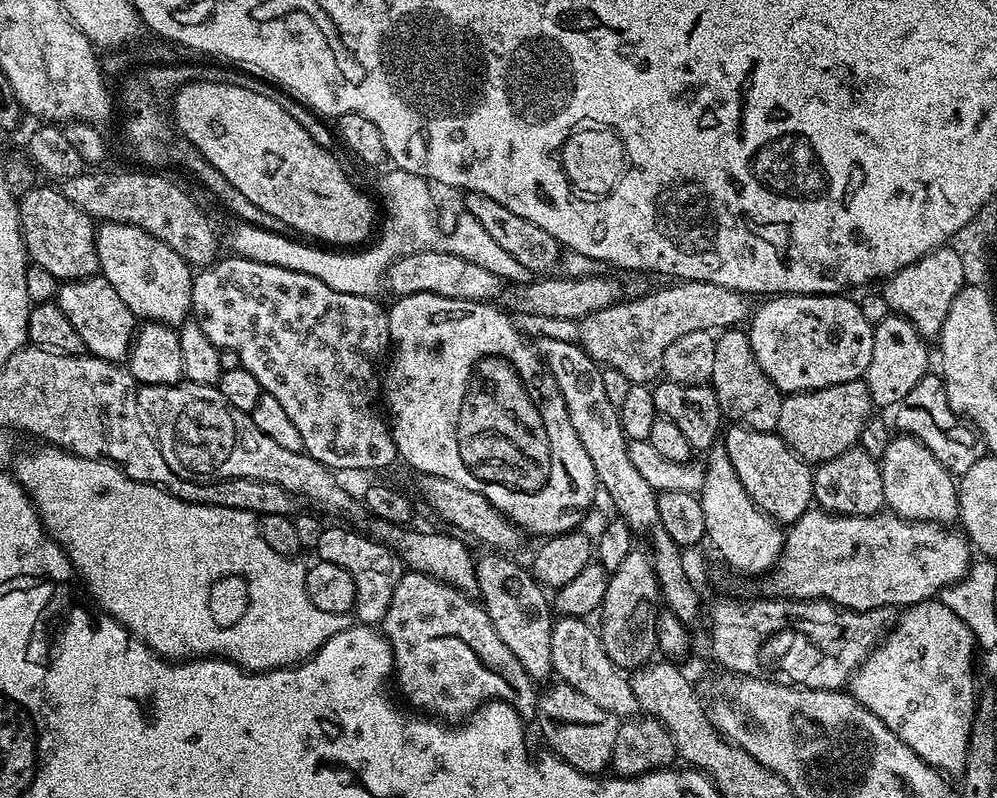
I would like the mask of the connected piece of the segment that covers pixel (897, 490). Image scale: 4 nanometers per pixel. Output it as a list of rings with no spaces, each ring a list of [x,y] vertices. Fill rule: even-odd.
[[[893,435],[889,445],[886,446],[886,452],[879,456],[878,463],[882,474],[884,502],[895,515],[901,516],[903,520],[919,520],[941,526],[952,526],[957,523],[960,515],[958,494],[956,493],[957,481],[954,479],[953,473],[948,472],[946,466],[942,466],[942,462],[938,462],[938,458],[934,458],[934,454],[930,454],[930,450],[926,450],[926,446],[922,446],[922,442],[918,442],[912,436]]]

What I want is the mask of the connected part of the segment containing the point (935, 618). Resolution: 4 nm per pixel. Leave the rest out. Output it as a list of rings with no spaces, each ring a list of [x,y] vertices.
[[[938,598],[909,604],[901,612],[904,613],[895,617],[892,627],[876,649],[856,667],[856,673],[846,685],[847,691],[866,706],[870,714],[882,718],[884,725],[898,734],[900,741],[910,746],[910,750],[914,750],[914,754],[923,758],[930,767],[944,774],[960,774],[967,762],[978,701],[976,668],[972,665],[972,655],[978,652],[976,638],[970,627]]]

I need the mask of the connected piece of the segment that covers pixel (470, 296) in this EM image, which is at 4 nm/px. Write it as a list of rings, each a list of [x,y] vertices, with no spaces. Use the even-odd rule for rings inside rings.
[[[420,251],[412,255],[402,256],[388,268],[385,283],[397,297],[414,293],[434,293],[440,297],[455,300],[482,300],[485,302],[497,299],[504,289],[504,281],[500,276],[485,270],[477,263],[469,262],[458,255],[434,251]]]

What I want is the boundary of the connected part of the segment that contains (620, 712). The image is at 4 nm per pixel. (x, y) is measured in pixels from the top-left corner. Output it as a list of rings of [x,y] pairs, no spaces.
[[[563,616],[553,623],[550,638],[553,673],[563,683],[586,694],[590,702],[602,706],[602,710],[621,718],[635,717],[640,712],[640,707],[638,698],[634,698],[631,679],[626,675],[625,669],[619,668],[610,654],[606,654],[599,631],[593,625],[591,628],[588,623],[587,619],[579,616]]]

